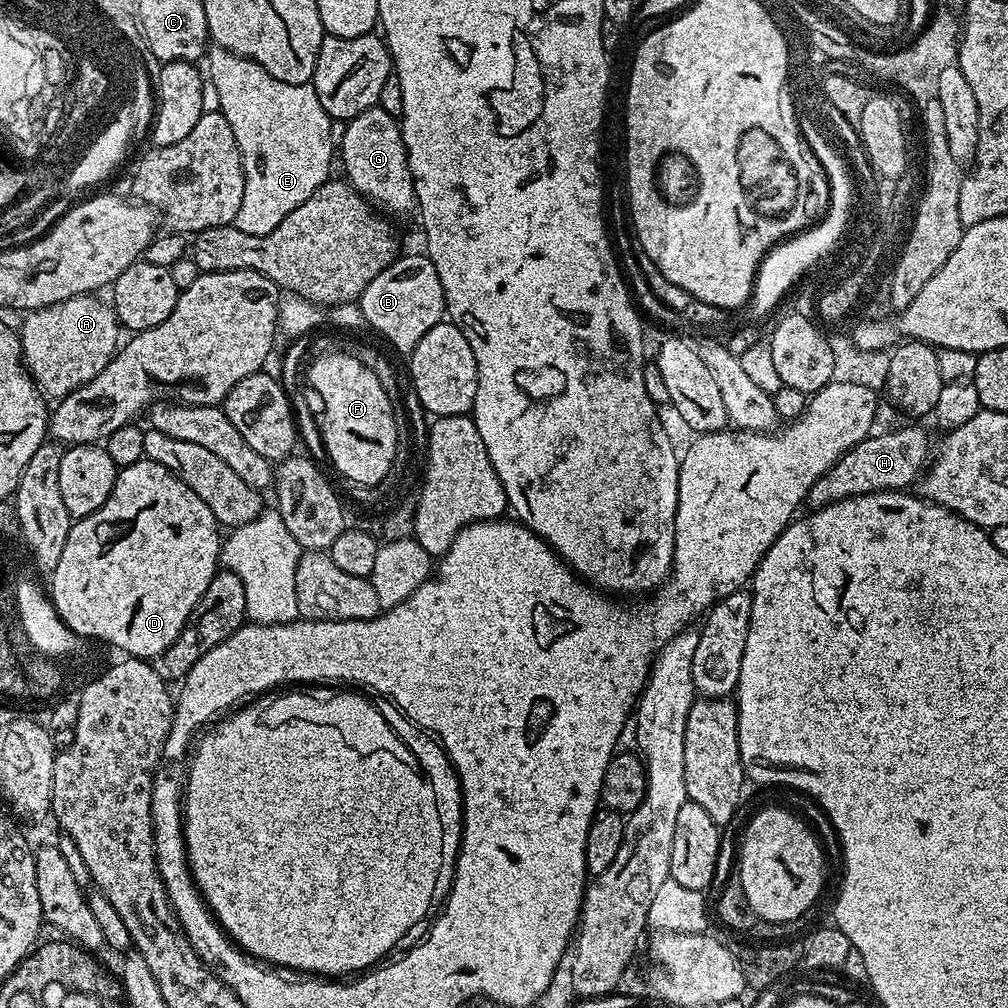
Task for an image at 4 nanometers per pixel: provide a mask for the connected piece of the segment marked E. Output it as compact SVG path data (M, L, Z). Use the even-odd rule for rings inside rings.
M217 46L207 53L207 60L207 79L218 90L221 103L219 112L224 115L226 122L230 122L230 130L234 130L240 161L244 167L244 193L242 206L238 206L235 226L239 232L251 236L268 236L274 226L278 226L278 222L286 218L286 214L302 206L302 202L306 202L306 198L310 198L310 194L314 194L318 186L330 179L331 172L328 171L332 168L332 160L334 164L334 121L326 114L326 110L322 110L322 102L318 102L318 94L311 83L282 82L245 56L227 52L225 48Z

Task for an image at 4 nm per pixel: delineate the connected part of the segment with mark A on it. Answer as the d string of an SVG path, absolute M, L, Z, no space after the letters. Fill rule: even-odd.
M92 294L75 296L23 317L24 325L19 325L18 335L24 366L45 397L69 396L94 379L121 347L122 325L116 319L116 311L96 299L100 298Z

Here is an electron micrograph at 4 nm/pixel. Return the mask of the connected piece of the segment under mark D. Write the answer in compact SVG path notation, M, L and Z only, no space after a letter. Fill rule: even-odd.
M142 459L119 469L116 473L114 490L110 490L110 498L106 498L106 502L102 502L102 506L94 510L94 514L81 516L73 523L66 538L66 546L62 546L62 558L58 558L58 566L50 574L52 580L50 599L61 621L78 635L88 637L93 642L105 640L106 643L121 648L129 657L151 661L162 655L176 641L194 606L200 601L202 594L206 594L206 586L210 586L218 571L221 547L222 528L217 524L210 506L206 506L206 502L202 502L202 498L198 498L198 494L194 494L194 490L190 490L190 486L186 486L186 482L181 480L176 472L166 470L166 466L153 460Z

